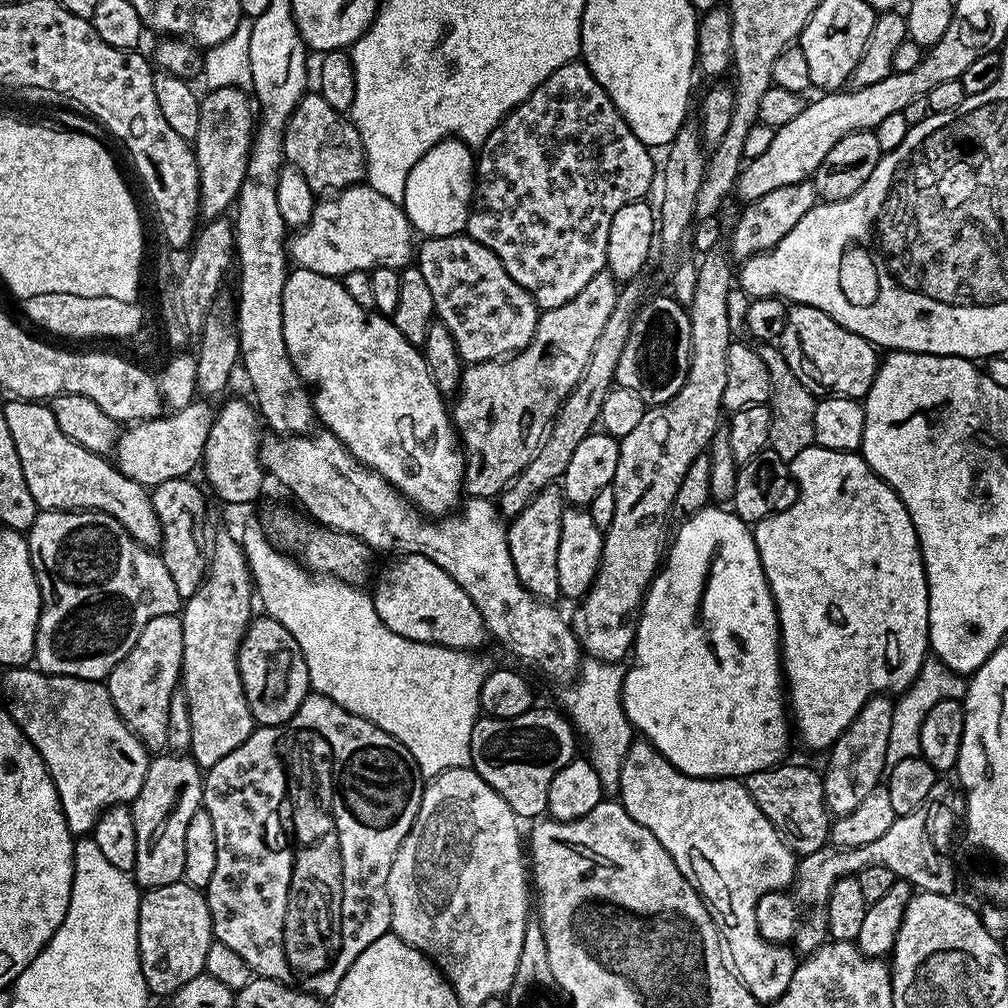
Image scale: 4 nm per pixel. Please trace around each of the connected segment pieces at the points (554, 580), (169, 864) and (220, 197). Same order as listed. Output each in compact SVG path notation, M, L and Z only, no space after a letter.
M559 483L550 484L543 488L526 507L519 512L517 516L511 517L507 525L508 545L510 546L510 558L514 562L514 570L533 596L545 602L552 602L560 596L560 587L558 586L558 541L562 536L562 514L566 507L564 499L564 489Z
M156 754L148 761L142 790L131 801L136 861L131 870L137 885L147 890L179 884L186 866L186 829L204 803L202 769L188 754Z
M214 88L205 93L200 96L198 134L194 141L194 151L200 175L200 216L209 221L225 215L235 205L242 190L242 182L248 169L248 157L252 155L254 104L249 93L242 88Z

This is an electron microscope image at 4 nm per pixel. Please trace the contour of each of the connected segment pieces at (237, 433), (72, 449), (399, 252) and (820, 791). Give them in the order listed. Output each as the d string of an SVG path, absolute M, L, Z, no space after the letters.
M225 399L224 409L217 411L204 447L202 472L204 468L204 476L217 498L228 504L248 504L258 499L266 481L264 466L260 463L262 421L259 411L249 401L248 404L244 400Z
M19 398L9 401L2 411L6 414L6 426L10 426L10 438L14 438L14 450L18 450L22 474L37 509L105 512L118 518L145 548L155 549L159 545L158 514L154 514L152 498L145 485L122 474L111 459L66 438L66 434L58 430L58 422L54 422L54 414L47 403L25 402Z
M367 182L354 184L343 192L321 199L312 211L308 225L293 236L296 237L293 240L291 237L287 249L295 267L337 278L343 278L354 270L366 273L374 268L399 270L414 256L414 229L403 207L390 202L390 198L382 198L382 194Z
M781 762L775 768L758 770L743 777L750 798L758 802L758 810L770 818L774 830L797 857L814 854L830 840L830 813L824 801L824 778L819 771L804 764Z

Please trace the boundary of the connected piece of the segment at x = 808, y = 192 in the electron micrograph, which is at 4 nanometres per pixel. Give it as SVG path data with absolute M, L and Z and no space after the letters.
M803 180L794 186L782 186L778 190L770 190L770 194L762 194L762 198L747 201L732 228L731 259L743 262L759 252L767 252L778 246L778 242L782 242L782 238L786 238L786 234L790 234L790 230L794 230L798 221L817 203L816 185L812 180Z

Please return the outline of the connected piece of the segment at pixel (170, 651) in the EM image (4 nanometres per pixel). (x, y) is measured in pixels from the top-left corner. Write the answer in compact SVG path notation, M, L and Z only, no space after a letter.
M162 614L162 618L150 618L146 630L138 634L134 650L130 650L130 654L126 654L126 658L122 658L108 675L108 693L118 714L149 750L167 749L166 722L170 722L170 698L181 683L183 649L179 615Z

